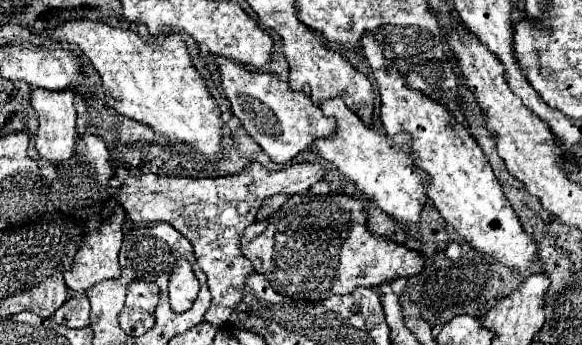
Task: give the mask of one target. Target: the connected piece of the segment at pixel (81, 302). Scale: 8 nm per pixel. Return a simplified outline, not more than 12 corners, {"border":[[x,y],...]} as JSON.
{"border":[[85,293],[67,299],[53,313],[67,327],[89,325]]}

